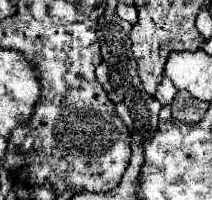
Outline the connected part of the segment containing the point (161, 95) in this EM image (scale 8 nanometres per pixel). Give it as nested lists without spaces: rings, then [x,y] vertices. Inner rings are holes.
[[[162,78],[162,82],[158,84],[158,90],[156,90],[156,98],[158,98],[158,102],[162,104],[162,106],[166,106],[166,104],[170,104],[172,102],[172,98],[174,98],[174,94],[176,94],[176,88],[174,88],[174,84],[170,82],[170,78]]]

